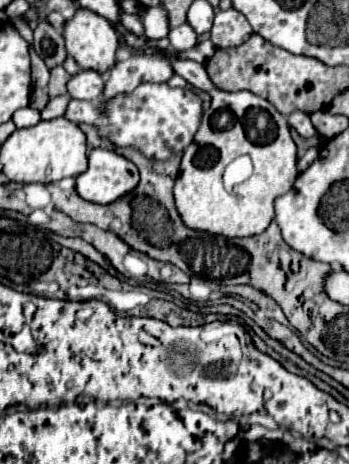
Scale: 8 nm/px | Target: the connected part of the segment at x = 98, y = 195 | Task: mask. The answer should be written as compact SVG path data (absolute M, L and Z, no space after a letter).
M94 148L88 170L76 178L76 192L88 202L110 204L138 184L138 168L114 150Z

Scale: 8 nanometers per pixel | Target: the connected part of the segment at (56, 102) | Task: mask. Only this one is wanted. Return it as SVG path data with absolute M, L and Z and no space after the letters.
M66 96L50 98L50 102L46 104L46 108L40 112L42 120L54 120L54 118L60 118L60 116L64 116L66 104L68 104L68 98L66 98Z

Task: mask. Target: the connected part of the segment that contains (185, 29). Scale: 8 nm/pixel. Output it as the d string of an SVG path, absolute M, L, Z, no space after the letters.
M182 24L182 26L170 30L168 40L170 40L170 46L172 46L176 52L186 52L186 50L190 50L190 48L196 46L198 36L196 36L196 32L190 28L190 24Z

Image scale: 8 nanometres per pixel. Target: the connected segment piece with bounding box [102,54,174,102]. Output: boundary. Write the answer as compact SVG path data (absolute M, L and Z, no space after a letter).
M132 54L124 62L116 62L110 70L110 78L104 84L102 102L112 100L118 94L134 92L138 84L162 84L166 82L174 70L162 56L148 56L148 54Z

